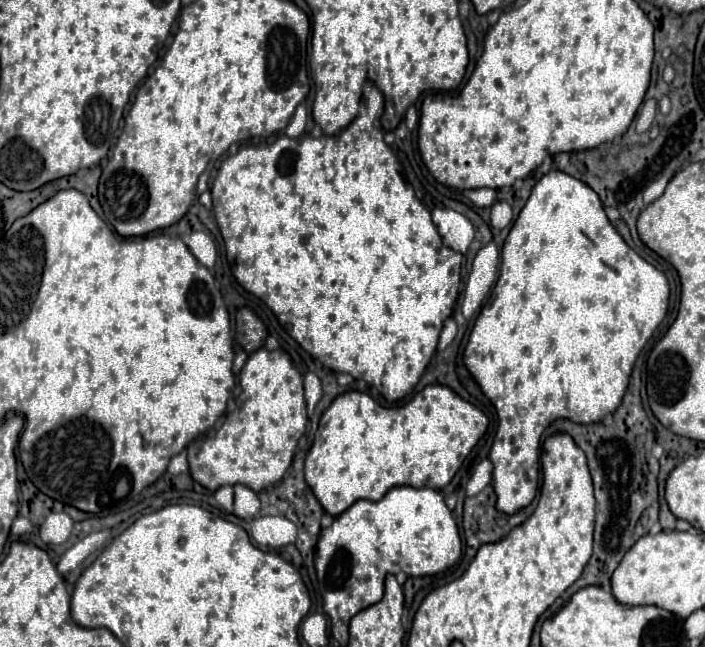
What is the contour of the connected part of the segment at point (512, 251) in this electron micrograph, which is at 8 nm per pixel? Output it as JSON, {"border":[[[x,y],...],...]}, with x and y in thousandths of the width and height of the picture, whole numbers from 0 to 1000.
{"border":[[[789,261],[774,267],[757,286],[752,308],[740,320],[735,338],[729,342],[729,348],[715,372],[711,385],[709,425],[706,425],[704,444],[695,456],[692,468],[684,474],[675,499],[670,505],[664,533],[658,539],[661,570],[670,577],[670,583],[681,595],[684,607],[698,620],[698,626],[704,629],[706,648],[709,648],[709,657],[706,657],[706,666],[701,675],[701,688],[695,694],[695,713],[701,722],[698,753],[704,756],[704,768],[706,768],[704,787],[709,787],[712,793],[735,793],[738,787],[743,787],[755,777],[760,756],[763,756],[766,679],[769,679],[769,669],[777,663],[777,657],[783,657],[783,651],[806,645],[806,651],[828,651],[828,657],[834,657],[834,651],[854,651],[860,641],[871,638],[879,629],[879,620],[882,620],[888,598],[891,598],[891,589],[894,589],[899,558],[902,558],[905,546],[911,543],[911,536],[925,521],[928,509],[939,499],[939,493],[948,481],[948,456],[950,456],[950,444],[948,444],[948,431],[942,428],[942,422],[933,419],[930,413],[925,413],[922,406],[916,406],[905,391],[899,391],[885,376],[885,369],[877,363],[877,357],[862,342],[851,304],[834,286],[828,286],[826,280],[809,274],[797,264],[789,264]]]}

